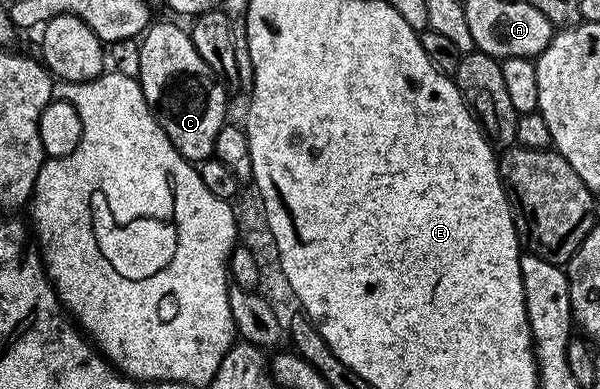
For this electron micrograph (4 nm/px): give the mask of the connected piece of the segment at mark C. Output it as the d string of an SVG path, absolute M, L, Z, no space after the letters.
M168 20L153 23L139 44L140 89L166 138L170 138L174 150L186 161L201 162L211 157L216 150L218 130L226 122L224 111L228 108L229 93L224 85L206 66L202 54L198 54L191 35Z

